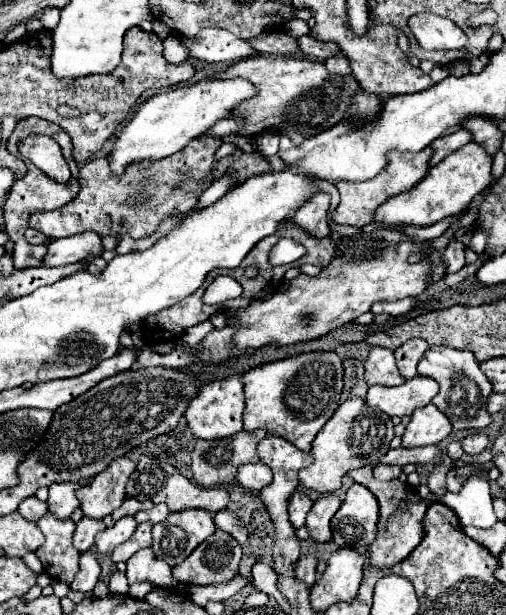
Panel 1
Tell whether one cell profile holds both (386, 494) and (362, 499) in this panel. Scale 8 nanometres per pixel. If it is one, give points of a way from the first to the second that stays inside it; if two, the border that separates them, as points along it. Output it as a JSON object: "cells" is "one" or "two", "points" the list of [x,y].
{"cells":"two","points":[[353,482],[368,488],[379,501],[378,532],[375,541],[369,546]]}

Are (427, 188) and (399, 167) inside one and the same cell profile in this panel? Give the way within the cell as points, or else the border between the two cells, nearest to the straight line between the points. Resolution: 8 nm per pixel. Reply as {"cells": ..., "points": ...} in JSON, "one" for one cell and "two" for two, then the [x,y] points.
{"cells":"two","points":[[377,225],[376,213],[379,206],[389,200],[389,198],[414,188],[418,181],[421,181],[427,175],[430,167]]}

